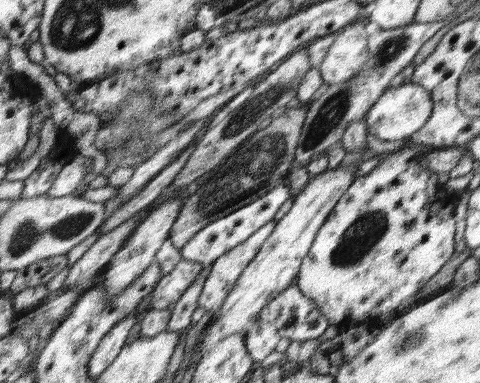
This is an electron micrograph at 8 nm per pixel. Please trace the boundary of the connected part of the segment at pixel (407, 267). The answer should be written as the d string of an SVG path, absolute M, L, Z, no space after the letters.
M412 146L382 156L381 164L369 175L355 178L348 192L337 203L331 217L320 227L311 250L297 275L299 291L311 299L319 311L336 326L343 321L357 325L364 318L377 318L395 311L405 299L421 291L431 277L438 273L453 255L455 243L455 203L439 185L439 175L421 166L428 149Z

